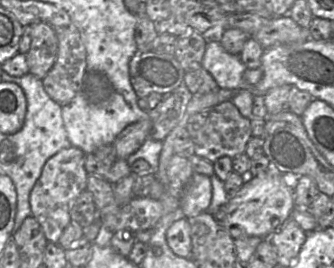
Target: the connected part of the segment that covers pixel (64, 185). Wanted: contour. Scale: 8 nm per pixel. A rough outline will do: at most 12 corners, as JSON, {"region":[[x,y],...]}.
{"region":[[73,146],[44,164],[31,215],[50,243],[86,190],[86,154]]}

